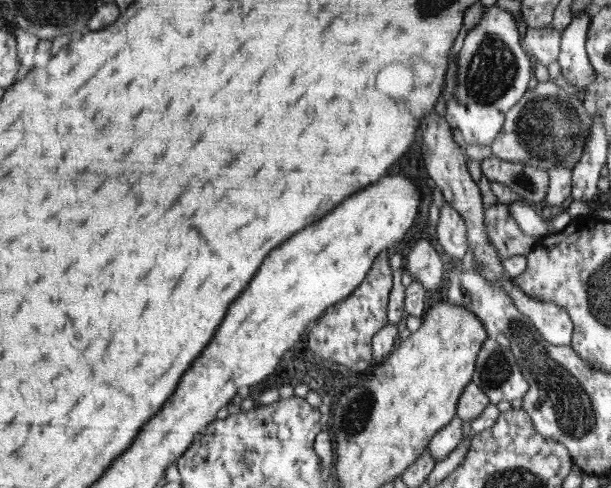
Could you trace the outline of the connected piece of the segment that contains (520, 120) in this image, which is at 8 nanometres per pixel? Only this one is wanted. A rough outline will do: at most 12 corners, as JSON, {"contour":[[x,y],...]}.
{"contour":[[550,78],[506,112],[502,162],[572,170],[593,117]]}

